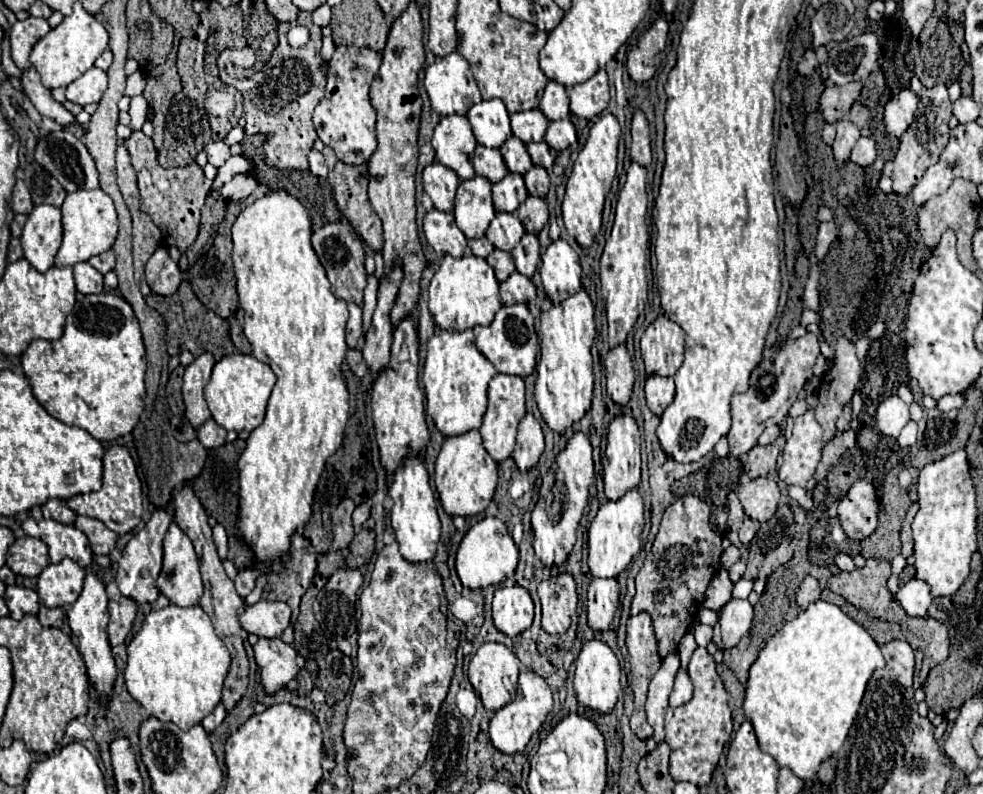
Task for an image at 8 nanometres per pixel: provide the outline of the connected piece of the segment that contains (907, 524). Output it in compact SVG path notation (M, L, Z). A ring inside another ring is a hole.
M913 504L909 510L907 510L907 514L905 514L905 518L903 518L903 526L901 526L901 540L903 540L903 544L905 546L909 546L909 548L913 548L913 538L911 538L911 522L913 522L913 516L915 516L915 512L917 512L917 504Z

